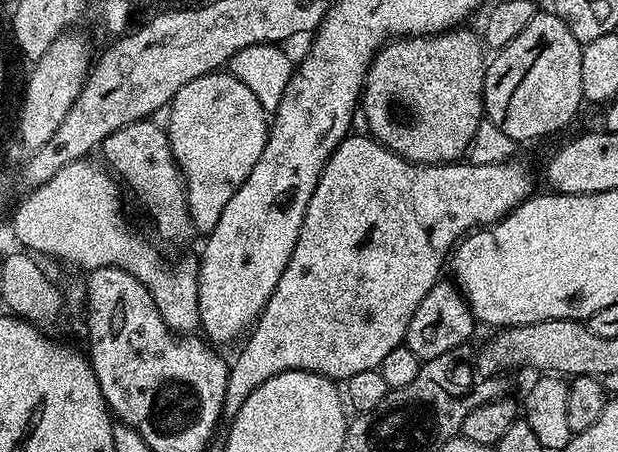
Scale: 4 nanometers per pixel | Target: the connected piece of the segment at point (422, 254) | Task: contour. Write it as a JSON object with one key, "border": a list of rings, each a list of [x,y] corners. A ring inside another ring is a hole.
{"border":[[[350,135],[346,137],[325,163],[325,170],[321,172],[321,178],[311,195],[311,203],[305,212],[303,227],[299,231],[299,239],[295,243],[295,251],[291,251],[291,259],[287,263],[283,275],[279,275],[279,283],[275,283],[275,291],[271,291],[271,299],[267,299],[264,309],[261,310],[261,316],[257,318],[251,332],[244,338],[246,341],[245,346],[241,349],[241,354],[229,365],[224,416],[229,419],[236,417],[238,411],[243,407],[243,403],[251,394],[267,379],[280,373],[290,373],[291,371],[317,373],[321,377],[329,378],[334,383],[344,383],[351,375],[359,375],[359,371],[380,370],[383,359],[387,359],[387,355],[391,351],[395,351],[397,345],[404,342],[407,323],[411,323],[411,315],[415,315],[415,307],[419,307],[419,303],[423,303],[423,295],[427,295],[427,291],[431,291],[431,287],[437,284],[442,276],[441,264],[444,261],[446,264],[450,260],[457,242],[465,234],[471,233],[475,229],[502,221],[512,209],[522,205],[529,197],[534,196],[534,193],[533,173],[527,166],[520,165],[517,159],[510,159],[503,163],[483,163],[482,165],[468,163],[418,165],[416,161],[408,161],[398,153],[391,152],[386,145],[374,141],[372,136]]]}

